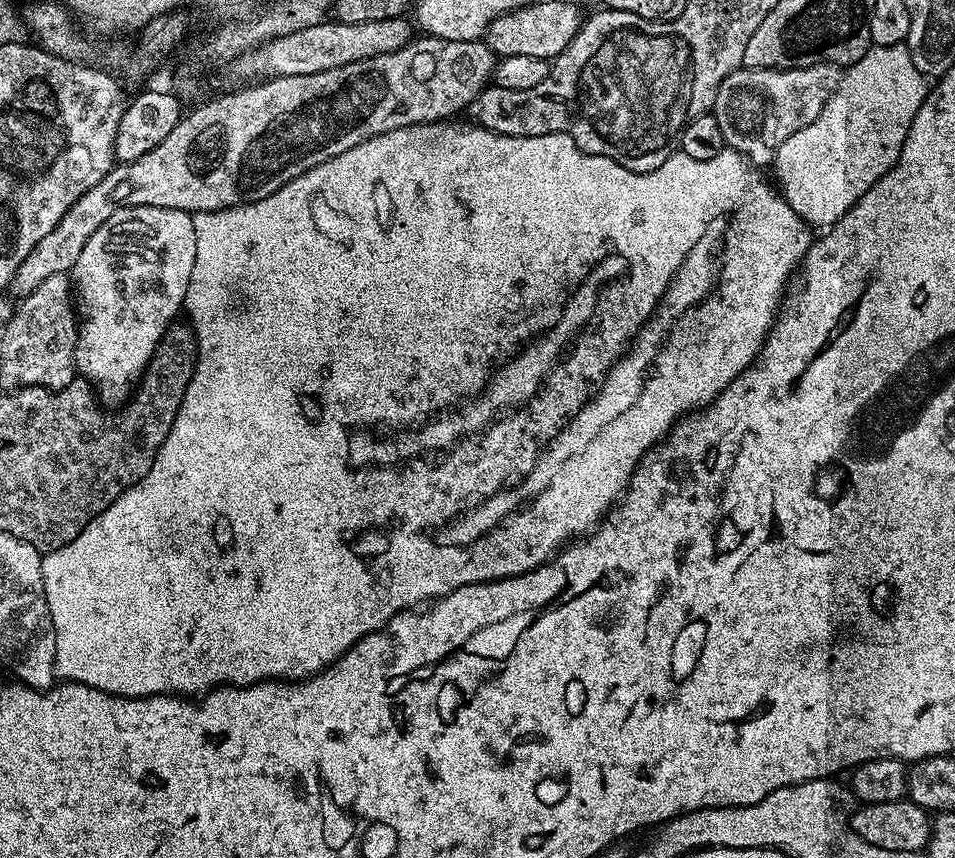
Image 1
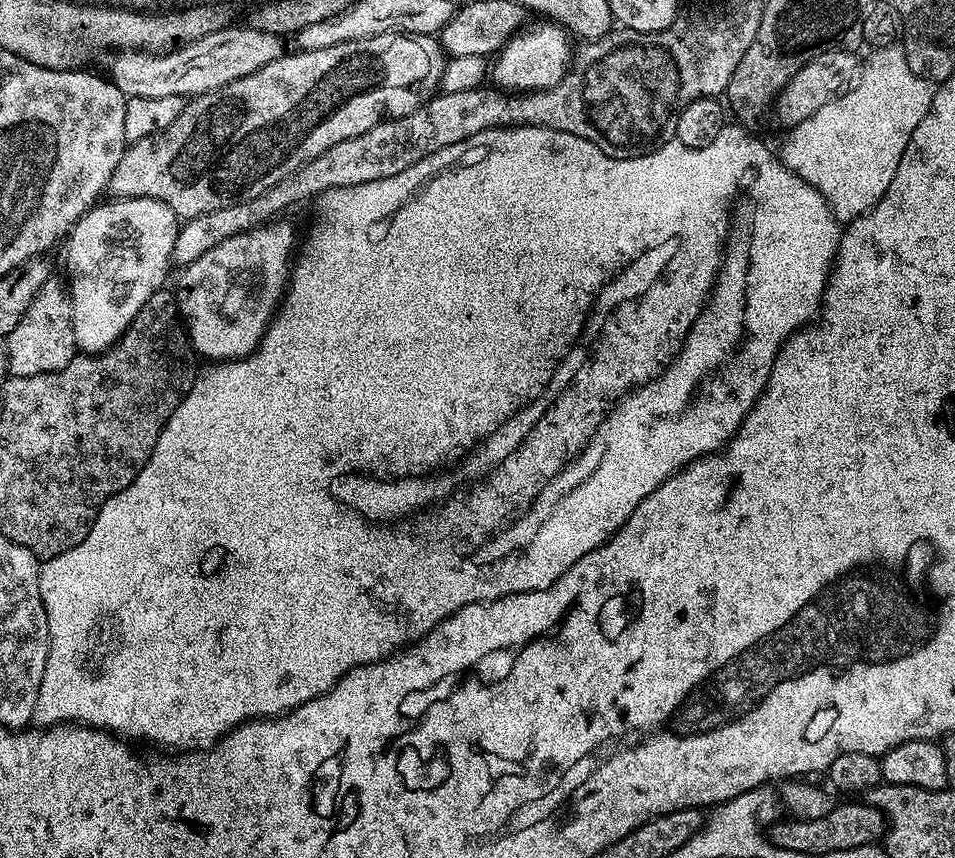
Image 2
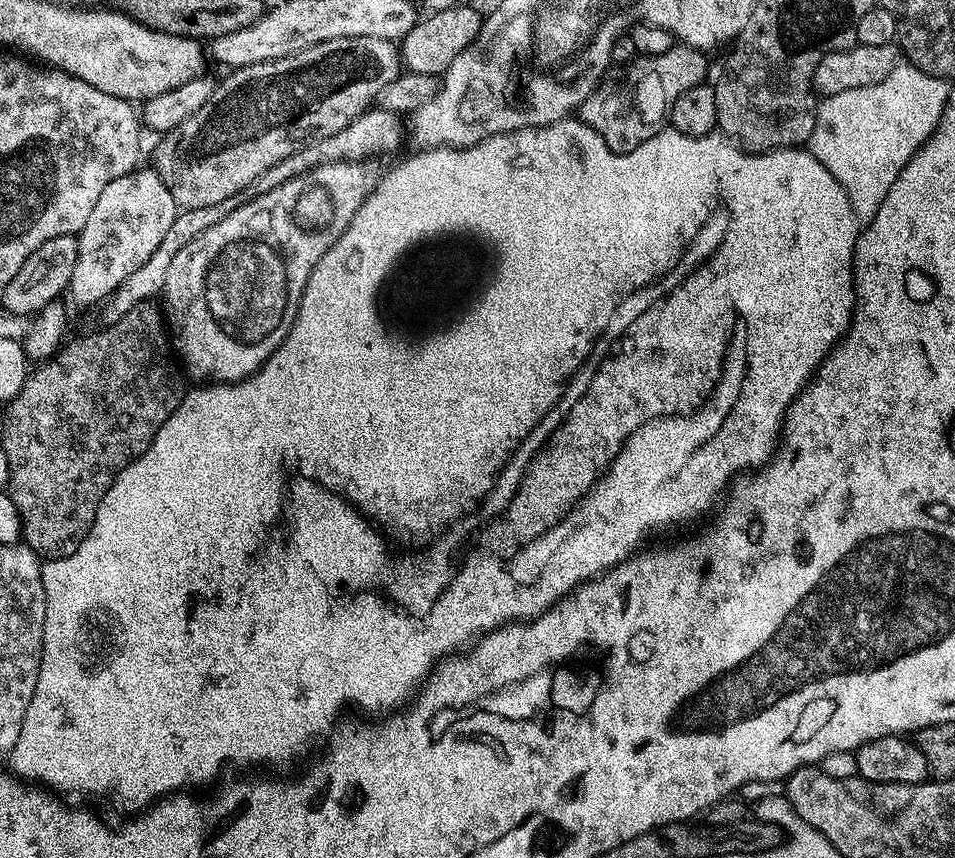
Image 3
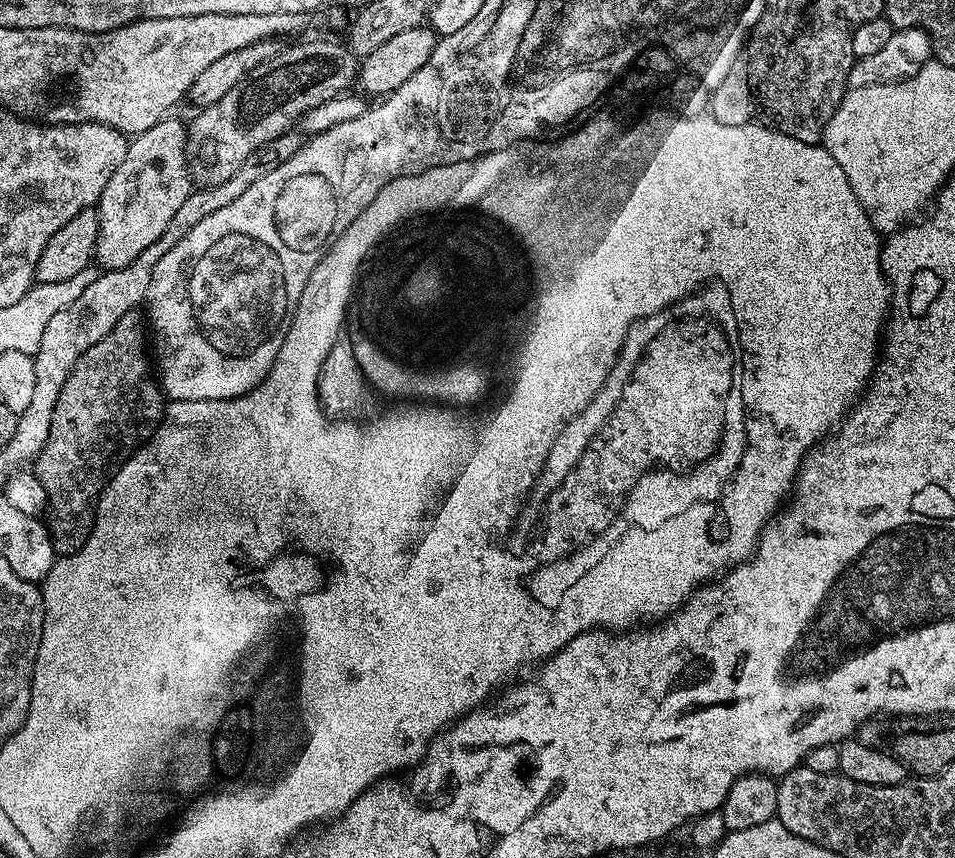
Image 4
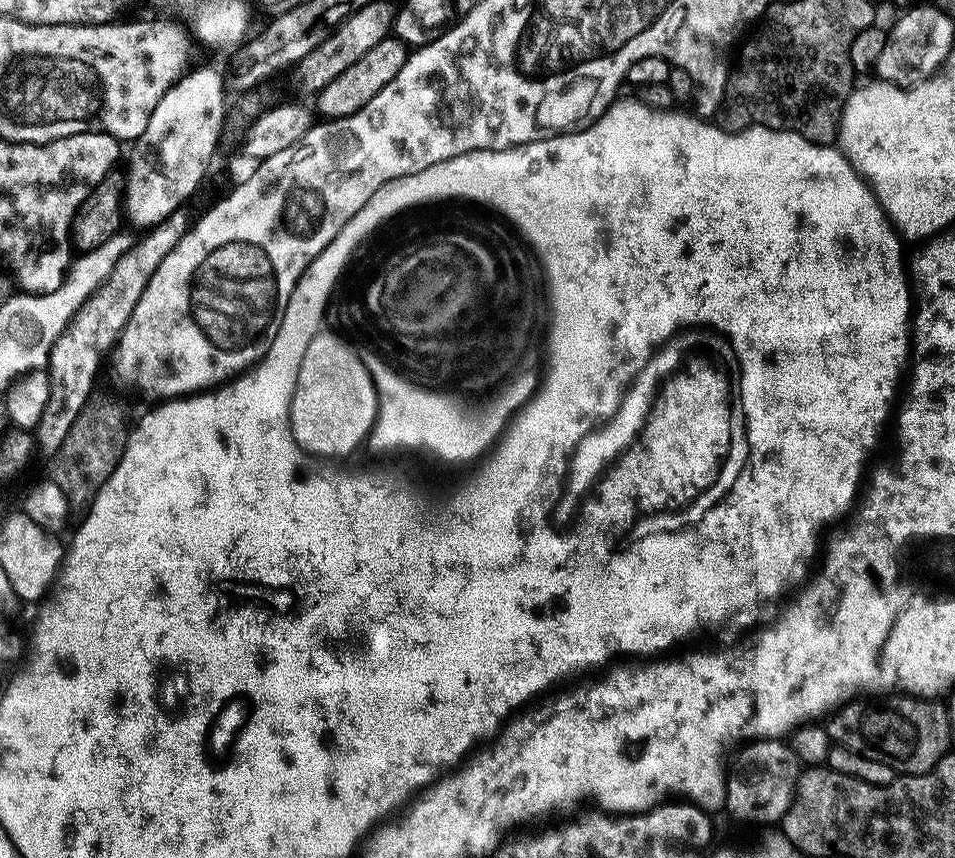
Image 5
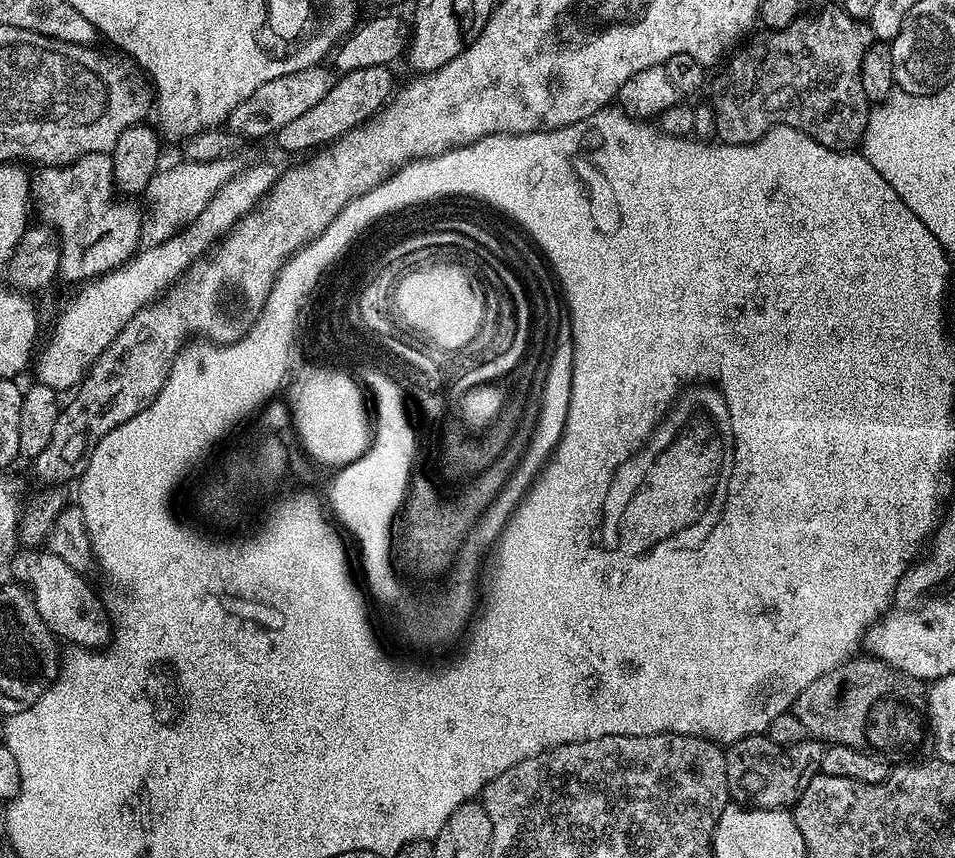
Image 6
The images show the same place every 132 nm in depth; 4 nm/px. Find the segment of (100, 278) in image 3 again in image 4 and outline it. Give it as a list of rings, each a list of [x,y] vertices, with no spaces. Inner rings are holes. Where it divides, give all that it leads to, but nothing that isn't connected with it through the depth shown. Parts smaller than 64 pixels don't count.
[[[165,118],[155,124],[150,130],[139,133],[129,143],[126,158],[114,170],[114,174],[106,182],[98,201],[100,214],[100,234],[96,243],[95,259],[100,260],[99,267],[104,270],[125,268],[154,242],[160,240],[160,235],[168,229],[168,224],[186,202],[186,198],[194,191],[194,184],[188,177],[190,172],[190,153],[188,151],[188,135],[184,128],[173,118]]]

